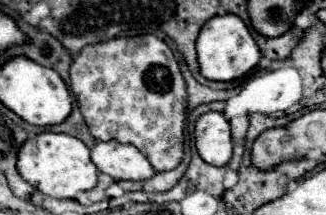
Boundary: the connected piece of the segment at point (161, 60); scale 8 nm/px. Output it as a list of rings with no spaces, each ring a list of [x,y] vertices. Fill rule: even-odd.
[[[155,35],[115,37],[101,45],[87,45],[71,63],[71,91],[97,141],[117,141],[135,145],[157,171],[171,171],[183,159],[183,127],[187,117],[187,91],[173,51]]]

